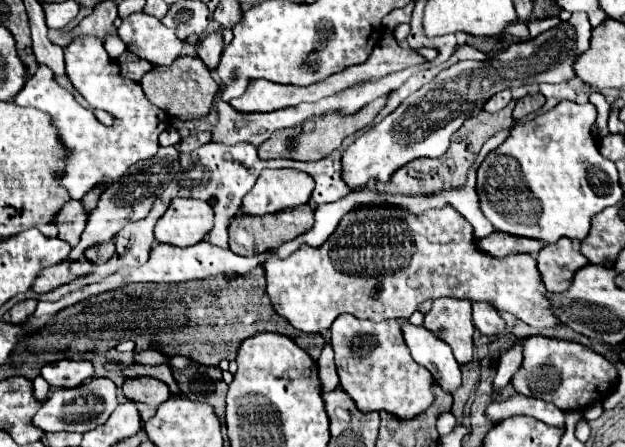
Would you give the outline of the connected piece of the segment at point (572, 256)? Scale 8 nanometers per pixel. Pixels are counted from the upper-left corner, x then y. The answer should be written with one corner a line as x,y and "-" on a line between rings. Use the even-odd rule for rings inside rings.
561,238
555,244
547,244
537,258
543,284
549,292
567,290
573,272
585,264
587,258
583,258
577,242
571,238

